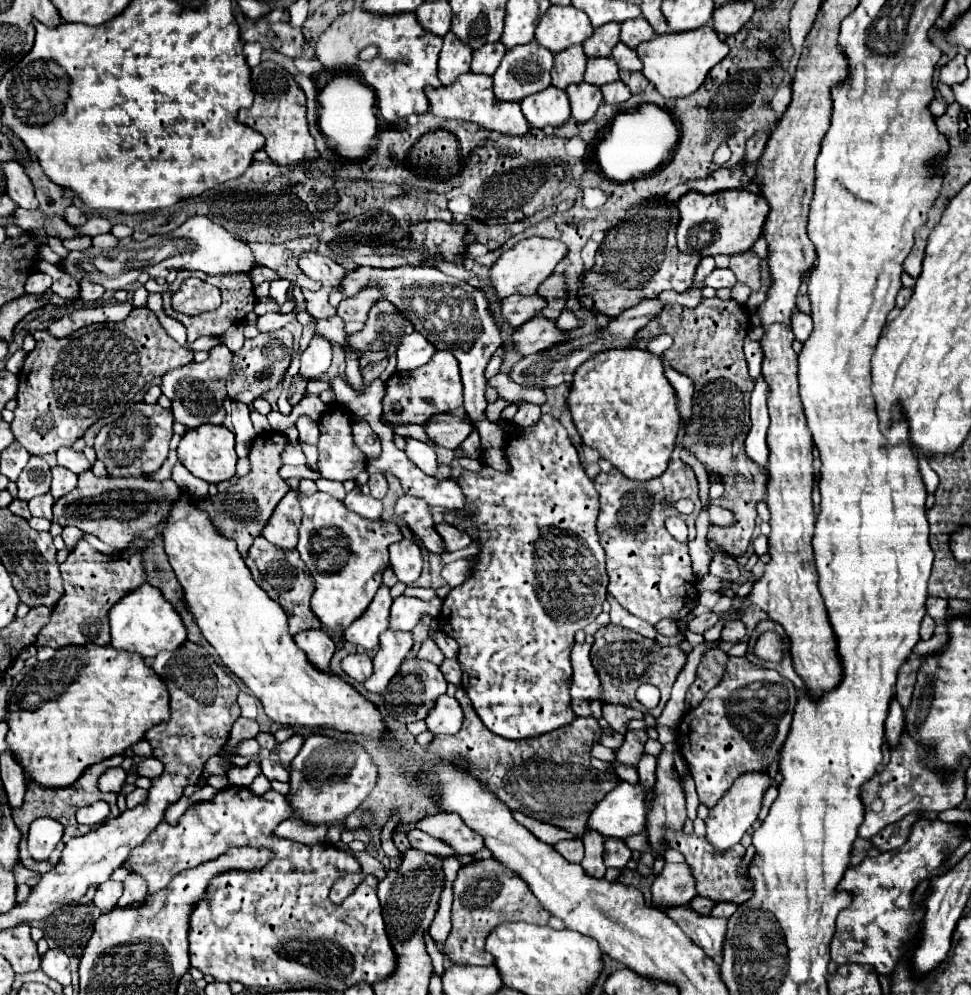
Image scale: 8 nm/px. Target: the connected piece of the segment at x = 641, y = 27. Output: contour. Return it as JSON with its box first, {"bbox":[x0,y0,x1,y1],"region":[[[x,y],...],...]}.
{"bbox":[620,17,654,49],"region":[[[636,17],[636,19],[630,19],[630,21],[622,23],[620,41],[624,45],[628,45],[630,49],[636,49],[642,41],[648,41],[652,37],[654,37],[654,31],[644,17]]]}

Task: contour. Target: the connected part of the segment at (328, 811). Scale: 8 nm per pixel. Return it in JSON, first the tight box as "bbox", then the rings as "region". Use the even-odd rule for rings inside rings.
{"bbox":[290,733,378,825],"region":[[[312,733],[290,765],[290,803],[298,817],[312,825],[332,825],[348,817],[374,789],[378,767],[368,753],[360,755],[360,747],[346,747],[346,741]]]}

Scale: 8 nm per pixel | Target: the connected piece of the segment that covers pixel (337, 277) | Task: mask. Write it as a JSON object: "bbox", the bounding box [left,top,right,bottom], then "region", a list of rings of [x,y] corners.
{"bbox":[298,251,344,287],"region":[[[316,251],[312,253],[302,253],[300,259],[298,259],[298,267],[310,277],[310,279],[316,279],[316,281],[322,281],[324,285],[330,285],[330,287],[338,287],[342,277],[344,277],[344,269],[332,261],[330,257],[326,255],[320,255]]]}

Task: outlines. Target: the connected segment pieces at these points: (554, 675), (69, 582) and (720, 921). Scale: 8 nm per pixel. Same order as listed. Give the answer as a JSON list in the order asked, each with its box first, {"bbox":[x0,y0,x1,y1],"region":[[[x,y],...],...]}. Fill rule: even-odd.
[{"bbox":[438,415,608,739],"region":[[[542,415],[542,419],[528,429],[518,429],[514,427],[514,435],[506,445],[506,457],[510,459],[510,471],[508,473],[498,473],[490,467],[482,467],[482,473],[470,473],[466,471],[460,479],[458,485],[462,487],[464,495],[466,495],[466,507],[462,511],[468,511],[468,517],[456,517],[454,513],[444,513],[446,521],[464,529],[468,535],[472,533],[472,537],[476,541],[480,541],[480,553],[476,557],[478,565],[474,569],[474,577],[470,577],[464,585],[454,587],[442,605],[442,613],[438,615],[438,629],[444,631],[446,635],[454,637],[460,645],[460,653],[458,653],[458,663],[464,671],[462,677],[462,687],[468,693],[472,707],[476,709],[478,717],[482,719],[482,723],[496,735],[504,737],[504,739],[528,739],[528,737],[536,737],[536,735],[544,735],[550,733],[554,729],[560,729],[568,723],[572,723],[572,719],[576,719],[570,703],[570,685],[572,685],[572,665],[570,665],[570,649],[574,645],[574,635],[576,631],[584,629],[588,623],[592,623],[600,613],[602,613],[602,603],[606,601],[606,585],[608,585],[608,575],[606,575],[606,567],[604,567],[604,549],[598,543],[598,531],[596,531],[596,519],[598,519],[598,491],[594,489],[592,479],[588,479],[588,475],[584,473],[584,467],[578,459],[578,453],[574,449],[574,445],[570,443],[570,437],[566,433],[566,429],[562,427],[560,421],[556,421],[550,415]]]},{"bbox":[36,539,146,649],"region":[[[84,539],[76,543],[66,563],[60,565],[64,595],[60,597],[60,603],[56,603],[56,607],[52,609],[50,623],[42,627],[36,639],[36,647],[48,645],[52,649],[60,649],[66,645],[84,645],[84,643],[108,645],[110,643],[110,627],[108,627],[110,607],[118,603],[128,591],[136,589],[146,581],[144,565],[142,565],[142,551],[146,547],[146,541],[136,541],[134,545],[138,549],[128,559],[120,559],[96,551]]]},{"bbox":[666,905,726,957],"region":[[[688,905],[666,909],[672,919],[680,925],[680,929],[698,945],[704,949],[706,955],[716,957],[722,955],[722,943],[726,935],[726,917],[712,917],[712,915],[700,915],[692,911]]]}]

